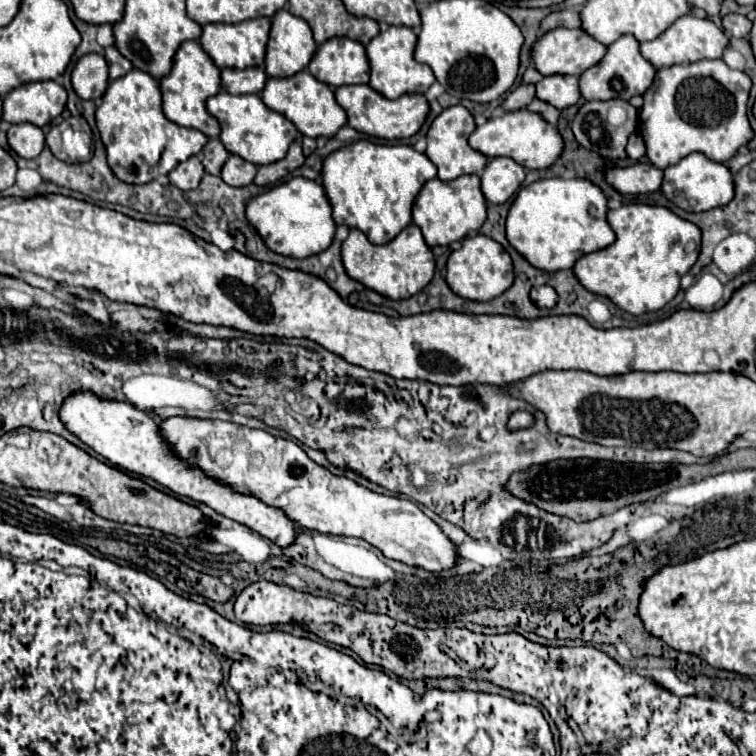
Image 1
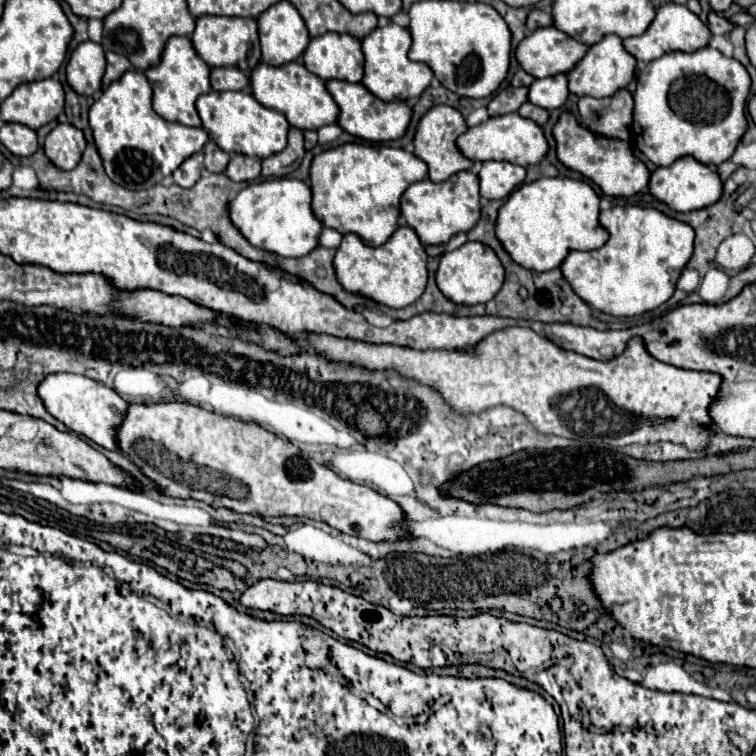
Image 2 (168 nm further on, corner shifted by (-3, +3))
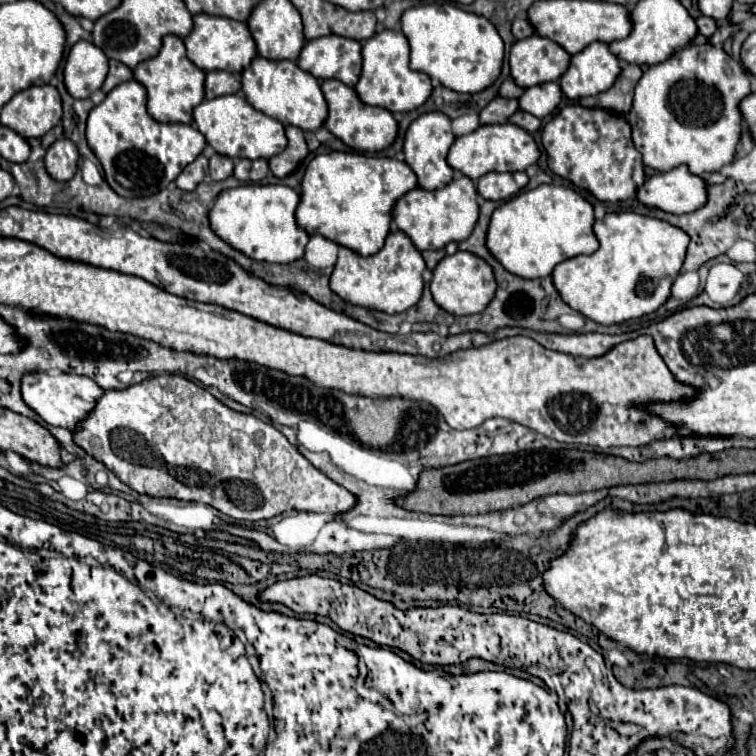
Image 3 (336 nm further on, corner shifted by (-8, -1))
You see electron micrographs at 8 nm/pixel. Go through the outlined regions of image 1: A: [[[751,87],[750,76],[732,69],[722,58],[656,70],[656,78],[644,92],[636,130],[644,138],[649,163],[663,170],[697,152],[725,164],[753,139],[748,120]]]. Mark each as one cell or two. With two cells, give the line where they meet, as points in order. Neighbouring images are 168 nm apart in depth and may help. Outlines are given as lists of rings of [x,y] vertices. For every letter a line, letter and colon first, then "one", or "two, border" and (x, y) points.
A: one

